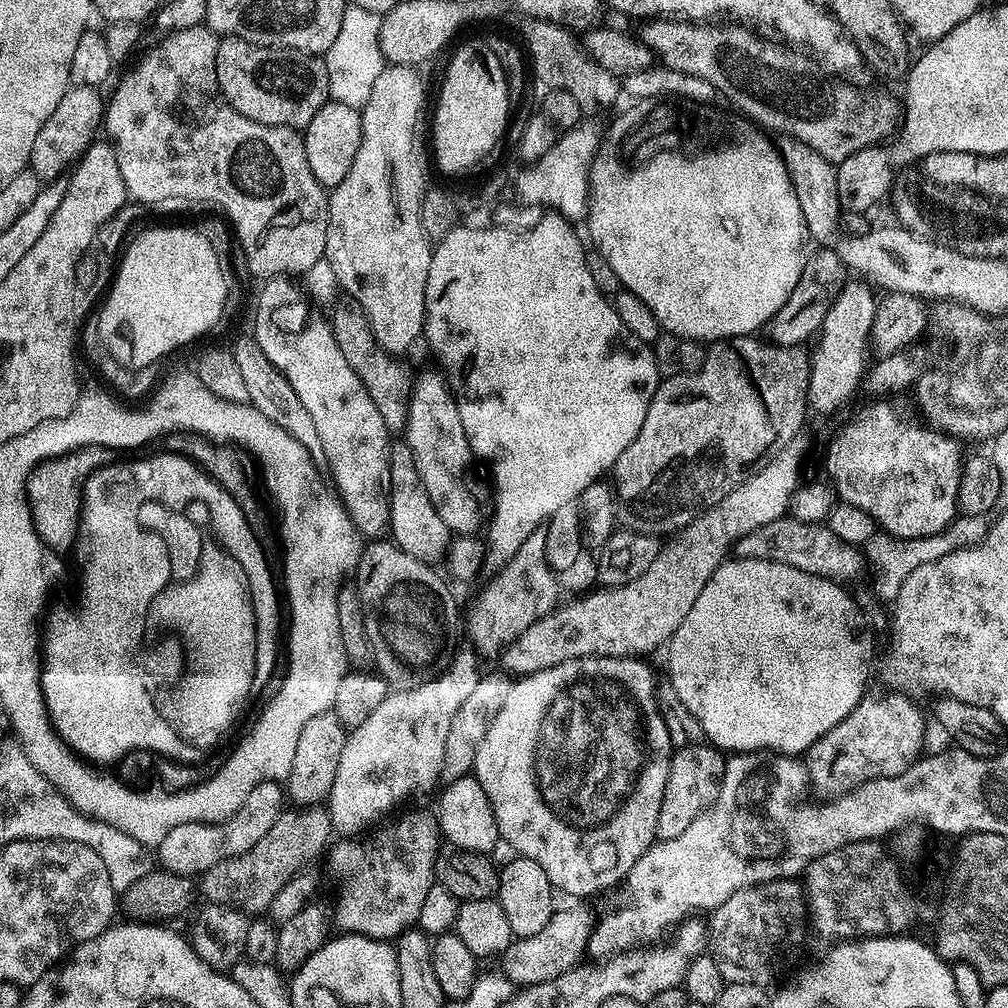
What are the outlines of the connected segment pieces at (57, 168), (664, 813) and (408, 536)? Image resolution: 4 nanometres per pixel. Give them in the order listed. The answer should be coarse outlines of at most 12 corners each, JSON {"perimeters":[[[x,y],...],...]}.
{"perimeters":[[[69,87],[34,138],[30,171],[57,180],[83,155],[106,104]],[[678,748],[656,819],[669,840],[720,793],[725,755]],[[403,442],[388,453],[391,539],[435,565],[450,533]]]}

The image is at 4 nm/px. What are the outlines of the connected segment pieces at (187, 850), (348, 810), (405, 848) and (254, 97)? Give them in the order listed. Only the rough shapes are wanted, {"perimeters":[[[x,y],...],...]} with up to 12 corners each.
{"perimeters":[[[263,780],[217,824],[174,826],[159,867],[196,878],[246,854],[285,811],[285,789]],[[460,649],[349,733],[326,801],[356,838],[439,783],[482,677]],[[412,812],[345,843],[334,920],[388,942],[437,883],[442,833]],[[237,36],[218,46],[238,114],[304,130],[330,100],[323,59]]]}

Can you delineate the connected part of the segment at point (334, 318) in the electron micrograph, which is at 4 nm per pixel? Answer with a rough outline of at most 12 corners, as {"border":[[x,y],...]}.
{"border":[[331,301],[328,324],[382,422],[403,429],[410,372],[381,351],[360,303]]}

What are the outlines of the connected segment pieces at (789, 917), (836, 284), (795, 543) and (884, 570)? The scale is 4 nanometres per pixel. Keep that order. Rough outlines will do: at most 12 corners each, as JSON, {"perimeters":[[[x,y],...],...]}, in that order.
{"perimeters":[[[799,879],[743,888],[706,921],[729,984],[767,989],[800,956]],[[826,247],[805,259],[790,298],[766,326],[776,347],[820,330],[846,281]],[[785,516],[733,544],[735,559],[778,561],[844,581],[862,554],[828,526]],[[960,514],[938,535],[862,546],[877,599],[894,602],[919,566],[984,540],[986,514]]]}

